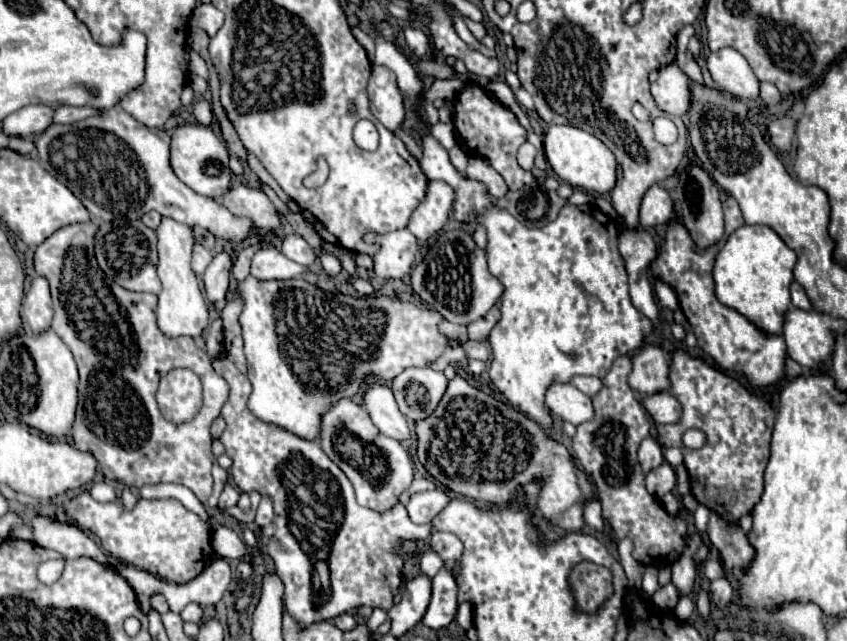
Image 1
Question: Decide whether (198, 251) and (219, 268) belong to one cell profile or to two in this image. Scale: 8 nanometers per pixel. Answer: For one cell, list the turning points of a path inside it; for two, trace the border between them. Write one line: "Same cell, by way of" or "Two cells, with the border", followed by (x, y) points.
Two cells, with the border (200, 279), (202, 275), (205, 273), (207, 266), (209, 266), (209, 264), (213, 261), (215, 252)

